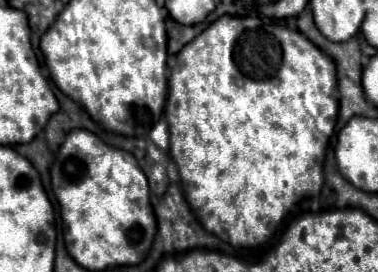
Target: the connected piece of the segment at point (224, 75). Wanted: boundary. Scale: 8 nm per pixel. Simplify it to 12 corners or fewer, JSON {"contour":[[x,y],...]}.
{"contour":[[221,16],[177,54],[181,190],[231,246],[319,194],[335,60]]}

